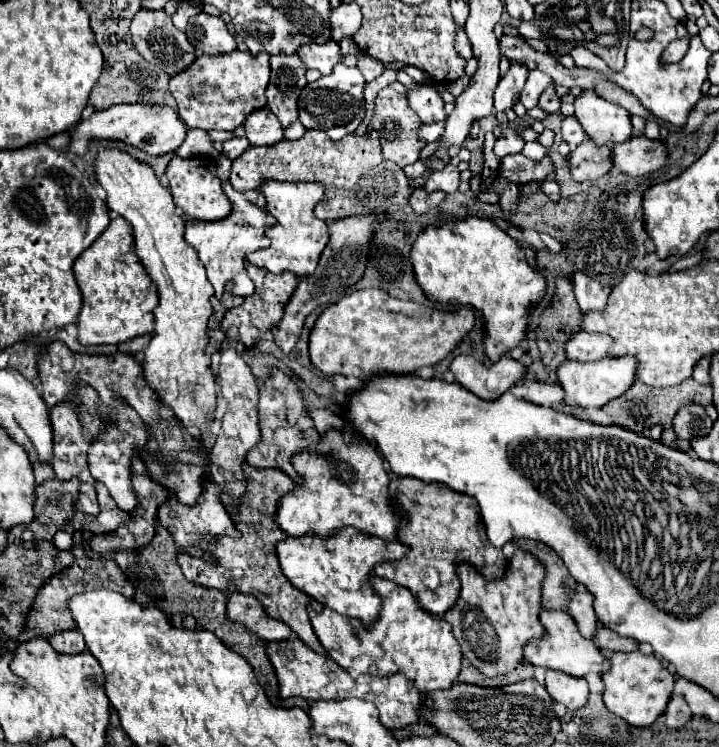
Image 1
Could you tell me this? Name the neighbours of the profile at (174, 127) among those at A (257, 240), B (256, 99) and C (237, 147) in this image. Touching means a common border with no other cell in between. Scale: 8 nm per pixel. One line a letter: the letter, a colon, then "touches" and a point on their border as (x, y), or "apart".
A: apart
B: touches (182, 119)
C: apart

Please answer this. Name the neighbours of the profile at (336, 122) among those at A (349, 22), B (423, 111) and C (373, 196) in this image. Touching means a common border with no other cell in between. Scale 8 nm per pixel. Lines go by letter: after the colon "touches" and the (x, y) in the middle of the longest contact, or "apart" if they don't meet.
A: apart
B: apart
C: touches (327, 134)

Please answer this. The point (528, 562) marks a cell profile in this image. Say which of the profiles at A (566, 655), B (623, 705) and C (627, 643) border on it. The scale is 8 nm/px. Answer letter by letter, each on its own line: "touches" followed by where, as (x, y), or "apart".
A: touches (536, 638)
B: apart
C: apart

